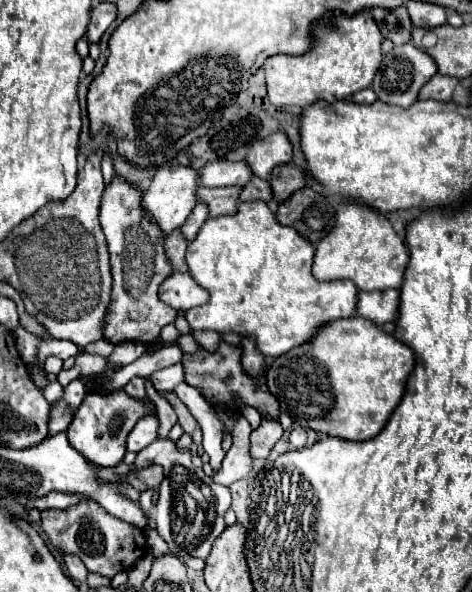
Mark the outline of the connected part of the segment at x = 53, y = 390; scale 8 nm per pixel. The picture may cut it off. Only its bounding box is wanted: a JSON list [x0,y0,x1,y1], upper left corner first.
[41,382,63,402]

